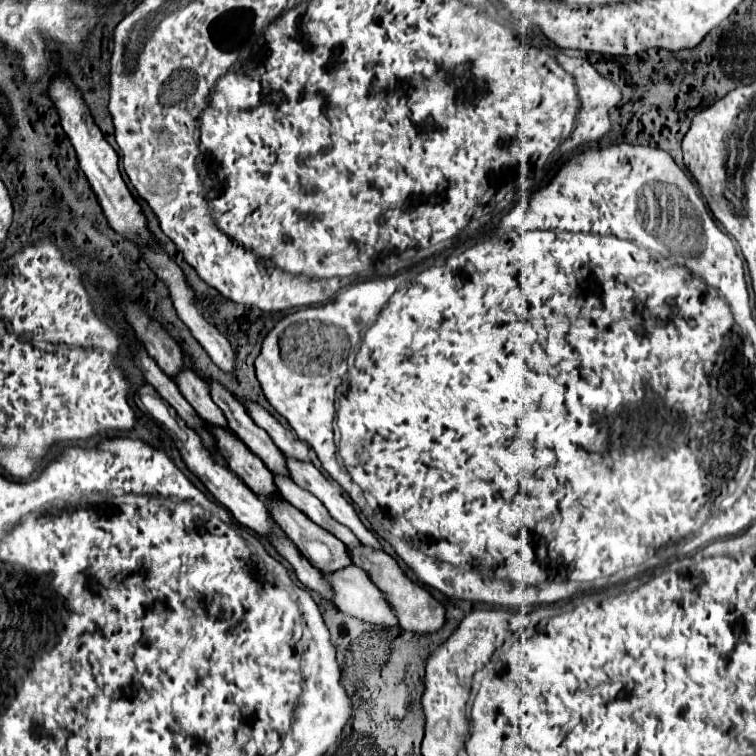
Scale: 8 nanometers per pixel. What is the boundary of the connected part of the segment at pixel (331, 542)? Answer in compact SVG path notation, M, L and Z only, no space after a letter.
M267 498L267 506L269 506L269 512L273 514L273 520L277 522L277 526L295 542L295 546L301 550L301 554L313 566L317 566L317 570L321 570L321 572L335 572L339 568L345 568L345 566L353 564L349 560L349 556L347 556L345 544L341 540L337 540L333 534L329 534L327 530L323 530L321 526L317 526L315 522L311 522L305 514L301 514L301 510L297 510L289 502L285 502L283 498Z

